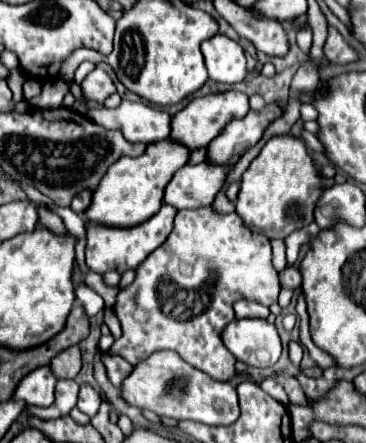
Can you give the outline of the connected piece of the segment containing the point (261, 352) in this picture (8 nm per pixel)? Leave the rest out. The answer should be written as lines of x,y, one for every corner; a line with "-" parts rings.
234,320
222,332
222,340
236,360
256,368
274,366
282,352
278,332
266,320

